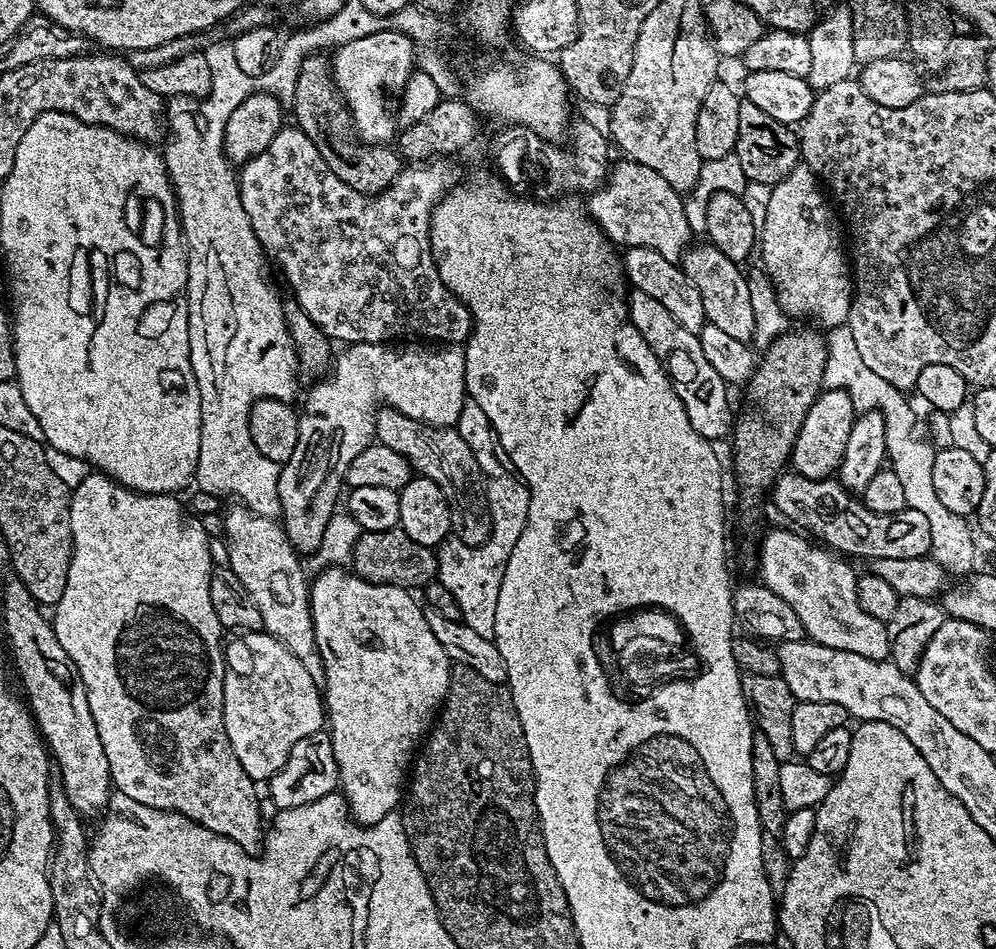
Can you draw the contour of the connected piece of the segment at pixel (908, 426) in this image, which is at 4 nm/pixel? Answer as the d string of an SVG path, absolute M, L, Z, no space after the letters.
M848 327L831 329L827 333L826 343L828 357L824 371L824 388L840 388L843 392L848 392L857 413L878 411L882 414L886 422L889 467L894 470L901 480L901 487L905 489L907 508L924 514L930 525L931 556L948 572L969 573L976 556L976 544L968 526L969 521L954 514L952 510L947 510L939 501L938 493L934 489L933 476L936 449L930 440L921 434L921 421L920 424L916 421L916 412L904 397L907 395L901 389L890 386L890 382L878 378L874 370L864 365L862 354L858 354L858 346L854 342L854 334L850 334Z

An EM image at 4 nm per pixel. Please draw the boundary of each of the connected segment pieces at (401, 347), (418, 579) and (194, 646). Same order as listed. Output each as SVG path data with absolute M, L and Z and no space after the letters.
M385 342L349 344L343 351L331 361L327 375L313 383L317 384L309 390L304 409L299 409L298 442L278 478L284 532L300 554L315 553L320 546L327 523L337 511L336 499L340 487L345 487L348 464L366 450L370 438L376 435L376 414L382 402L424 424L453 427L468 396L463 345Z
M398 526L381 532L361 531L352 550L351 571L371 584L398 586L409 590L423 589L437 579L436 552L426 546L418 546Z
M95 470L89 471L85 480L76 488L71 489L68 502L68 517L70 518L70 530L72 531L72 560L68 564L66 574L66 590L62 590L62 598L56 606L56 613L52 622L54 634L58 634L58 642L62 642L62 650L70 654L74 666L78 666L78 674L86 686L86 698L90 702L90 714L94 714L94 726L98 726L98 738L102 738L102 750L106 750L106 762L110 762L110 774L116 792L126 794L126 798L134 798L134 802L142 802L151 808L161 808L163 812L181 812L186 818L190 818L194 823L208 828L214 834L230 838L238 846L242 846L244 851L252 854L261 847L262 828L260 832L260 800L256 797L257 781L242 770L242 762L238 762L238 754L234 754L234 746L230 746L230 738L226 738L226 726L224 725L224 646L226 643L226 629L218 622L218 614L214 614L214 602L210 602L210 578L214 571L212 564L212 548L208 545L208 532L204 529L204 524L196 516L191 516L182 505L176 501L177 497L172 494L162 496L149 496L142 492L133 492L131 488L122 486L118 481L111 480L109 476Z

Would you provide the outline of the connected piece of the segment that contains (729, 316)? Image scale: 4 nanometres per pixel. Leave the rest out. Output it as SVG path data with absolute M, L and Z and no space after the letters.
M696 242L689 247L684 253L682 267L702 298L704 319L733 338L751 341L754 334L754 309L750 303L750 286L745 269L737 261L726 258L726 254L722 254L722 250L715 248L711 242L703 243Z

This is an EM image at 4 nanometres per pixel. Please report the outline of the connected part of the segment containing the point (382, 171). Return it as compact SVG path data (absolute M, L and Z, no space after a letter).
M315 54L302 62L297 94L290 112L296 115L295 127L302 129L306 138L318 146L318 154L326 158L326 166L330 166L330 170L334 170L346 186L354 186L354 190L365 194L375 194L386 190L394 178L398 178L402 157L397 149L388 144L366 144L356 135L344 96L336 89L336 79L332 77L332 66L327 55Z

